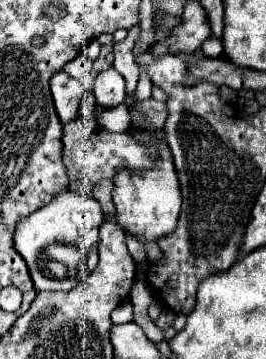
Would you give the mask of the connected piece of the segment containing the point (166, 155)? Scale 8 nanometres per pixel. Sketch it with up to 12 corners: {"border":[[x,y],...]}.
{"border":[[161,141],[159,169],[119,173],[117,223],[143,245],[177,227],[181,191]]}

